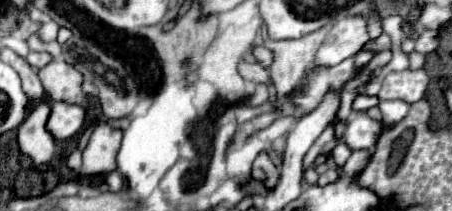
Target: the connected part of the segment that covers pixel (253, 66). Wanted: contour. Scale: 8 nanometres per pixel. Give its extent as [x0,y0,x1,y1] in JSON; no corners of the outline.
[239,61,269,83]

